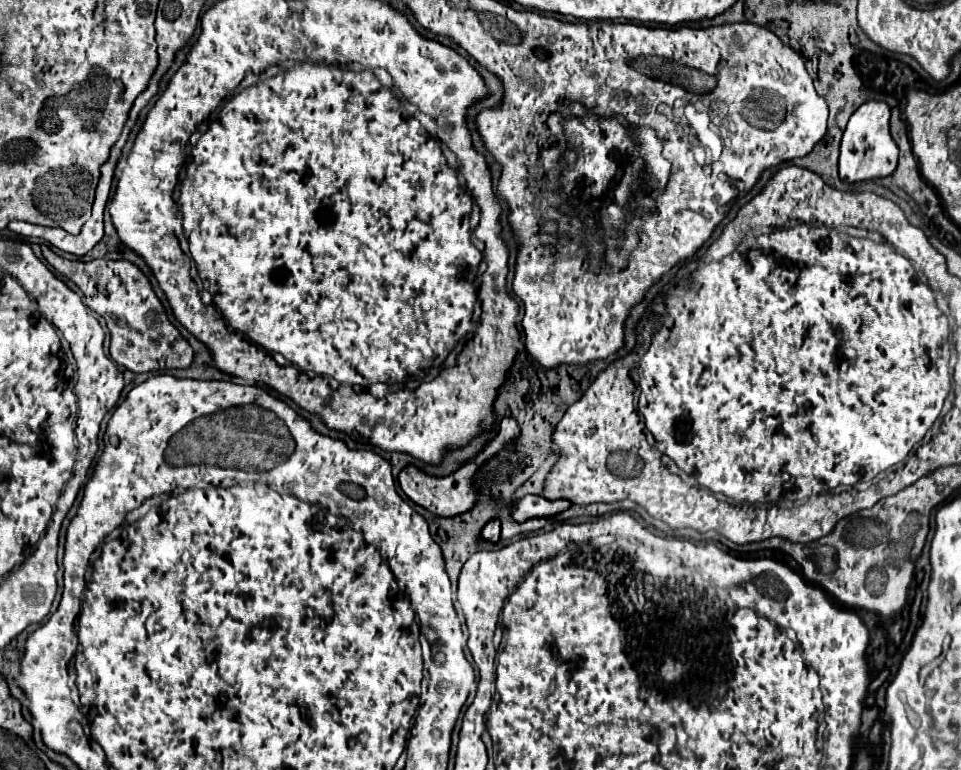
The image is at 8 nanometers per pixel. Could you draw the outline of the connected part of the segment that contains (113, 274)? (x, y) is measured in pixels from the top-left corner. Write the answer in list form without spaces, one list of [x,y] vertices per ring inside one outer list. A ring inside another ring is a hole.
[[[42,246],[42,256],[56,272],[70,278],[86,296],[86,306],[106,320],[110,330],[110,356],[130,372],[154,372],[168,368],[188,368],[194,352],[180,332],[170,324],[164,306],[156,298],[150,280],[128,260],[66,260]]]

